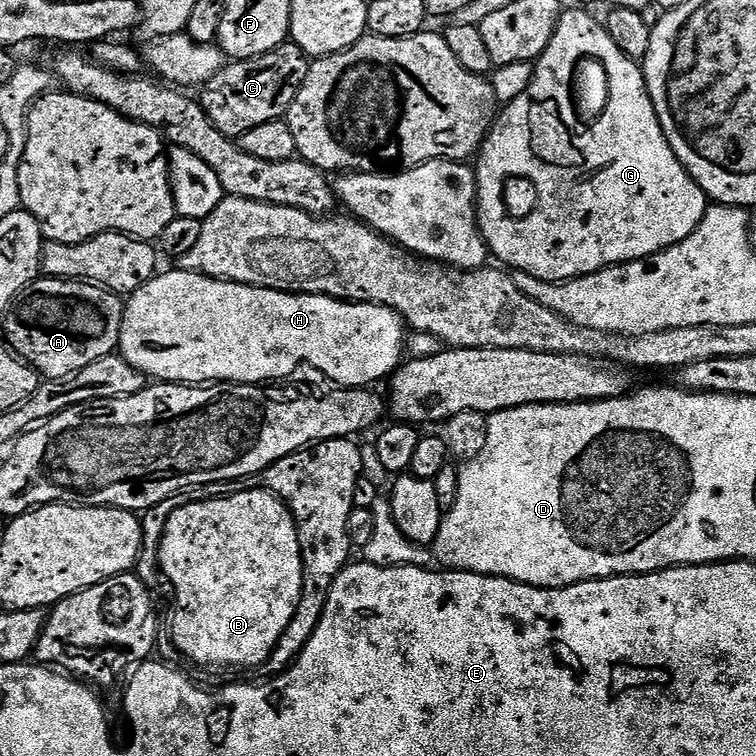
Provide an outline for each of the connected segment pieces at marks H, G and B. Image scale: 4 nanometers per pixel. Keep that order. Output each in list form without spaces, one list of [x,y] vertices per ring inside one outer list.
[[[161,271],[155,277],[153,283],[144,284],[137,292],[131,293],[124,305],[119,355],[123,356],[126,362],[130,362],[130,366],[134,366],[140,372],[143,372],[145,377],[151,378],[153,381],[191,384],[193,386],[211,386],[217,382],[264,386],[269,382],[284,382],[287,376],[292,376],[299,370],[300,364],[309,364],[310,367],[317,368],[326,379],[333,380],[336,383],[333,385],[340,388],[367,388],[376,386],[379,380],[387,381],[402,363],[402,357],[406,352],[406,325],[400,313],[395,312],[392,308],[383,308],[380,304],[357,304],[346,300],[335,300],[332,296],[279,292],[273,288],[255,288],[249,284],[231,284],[229,280],[215,280],[202,275],[201,272],[175,271]]]
[[[588,10],[580,12],[565,11],[556,24],[556,32],[546,50],[535,61],[530,86],[514,102],[510,102],[497,115],[491,132],[480,145],[480,151],[474,160],[476,173],[476,207],[480,222],[480,232],[488,245],[489,253],[501,260],[501,265],[509,269],[517,268],[517,273],[533,276],[546,284],[562,284],[579,276],[589,276],[603,268],[612,268],[615,264],[629,264],[635,260],[644,260],[658,254],[686,238],[702,222],[704,212],[710,207],[710,201],[702,189],[690,178],[690,174],[678,162],[654,110],[654,102],[648,93],[641,65],[631,60],[610,38],[607,27],[595,20]]]
[[[245,487],[238,494],[233,496],[223,496],[217,500],[194,500],[186,502],[178,510],[174,510],[174,514],[170,514],[170,522],[166,522],[166,530],[162,534],[162,546],[160,547],[160,569],[164,572],[164,579],[176,591],[176,613],[172,616],[172,640],[176,643],[176,648],[188,660],[193,660],[196,664],[205,664],[208,668],[256,668],[267,665],[272,651],[278,646],[278,642],[282,638],[282,634],[286,634],[286,626],[290,626],[290,622],[294,618],[294,614],[298,610],[298,602],[304,593],[304,555],[300,549],[300,531],[296,529],[296,519],[292,516],[290,509],[285,506],[284,501],[280,497],[275,496],[273,492],[265,490],[263,487],[257,488]]]

